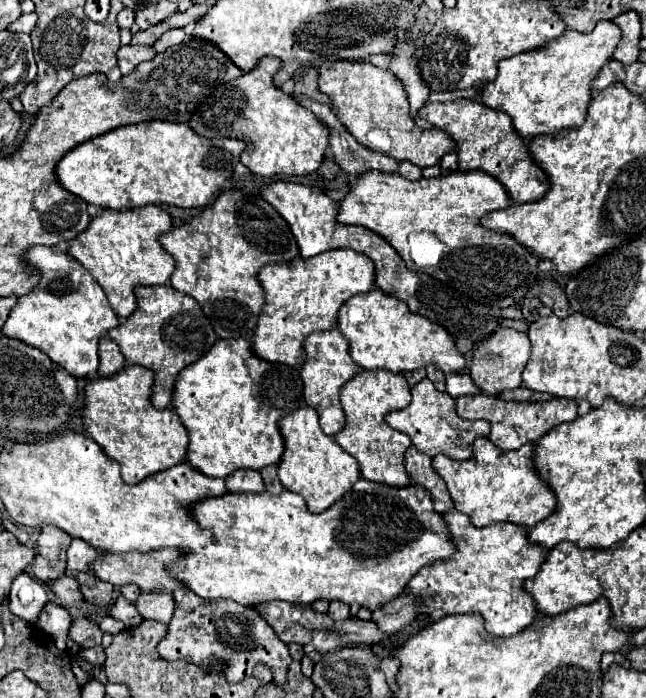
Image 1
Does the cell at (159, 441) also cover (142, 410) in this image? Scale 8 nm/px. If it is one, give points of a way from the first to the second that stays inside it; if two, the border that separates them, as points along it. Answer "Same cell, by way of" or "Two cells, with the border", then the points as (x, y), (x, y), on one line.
Same cell, by way of (149, 427)

